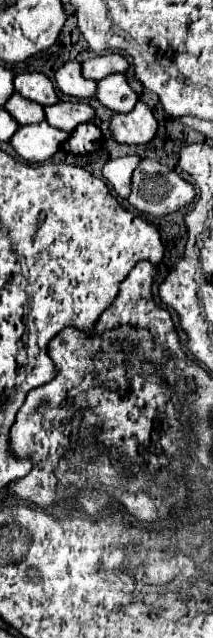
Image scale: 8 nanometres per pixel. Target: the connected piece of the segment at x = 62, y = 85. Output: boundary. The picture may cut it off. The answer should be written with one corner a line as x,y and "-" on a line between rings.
69,61
63,67
59,67
55,73
55,79
57,79
57,87
65,95
89,99
97,93
97,81
85,79
81,75
81,63
79,61

